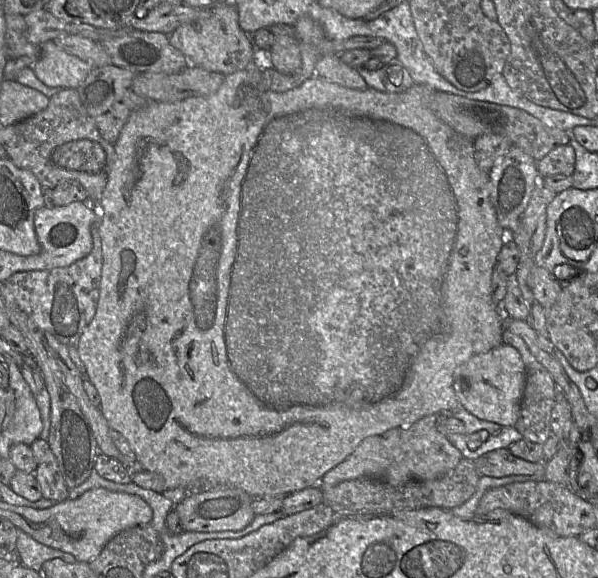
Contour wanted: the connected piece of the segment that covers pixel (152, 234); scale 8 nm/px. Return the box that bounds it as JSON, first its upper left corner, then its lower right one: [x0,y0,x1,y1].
[77,51,507,499]

